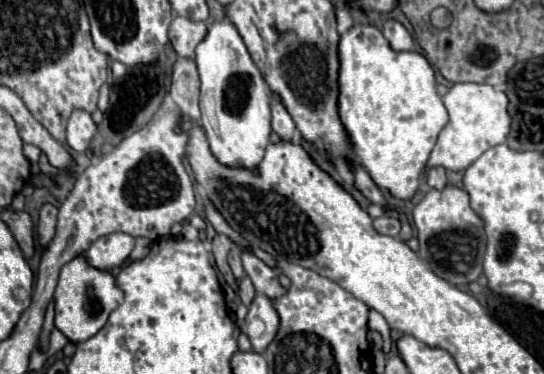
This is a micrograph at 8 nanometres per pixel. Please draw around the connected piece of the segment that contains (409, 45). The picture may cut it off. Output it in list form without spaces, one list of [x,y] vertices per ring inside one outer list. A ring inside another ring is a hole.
[[[389,19],[383,27],[383,35],[389,41],[389,45],[395,51],[411,51],[413,49],[413,39],[409,35],[409,31],[395,19]]]

